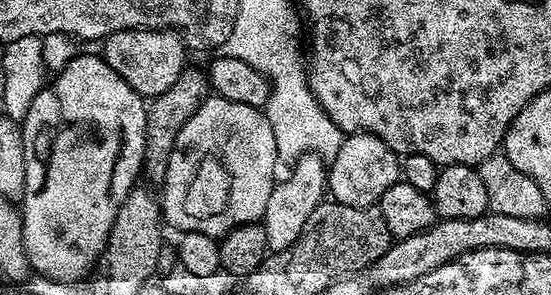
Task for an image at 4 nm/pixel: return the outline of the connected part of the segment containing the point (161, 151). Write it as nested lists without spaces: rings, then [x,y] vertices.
[[[188,66],[164,90],[164,94],[153,97],[149,101],[146,110],[146,145],[144,146],[144,158],[142,159],[141,175],[146,176],[154,183],[154,186],[160,186],[166,181],[168,174],[168,162],[172,162],[172,150],[176,146],[176,138],[180,138],[180,130],[184,130],[184,122],[196,114],[198,107],[206,101],[211,95],[210,78],[205,71],[202,72],[194,66]]]

